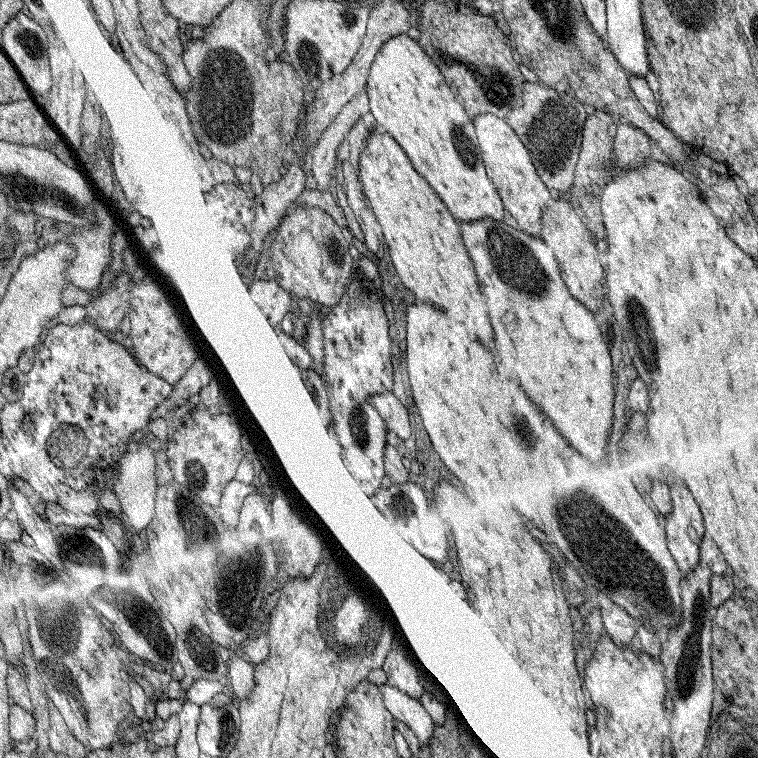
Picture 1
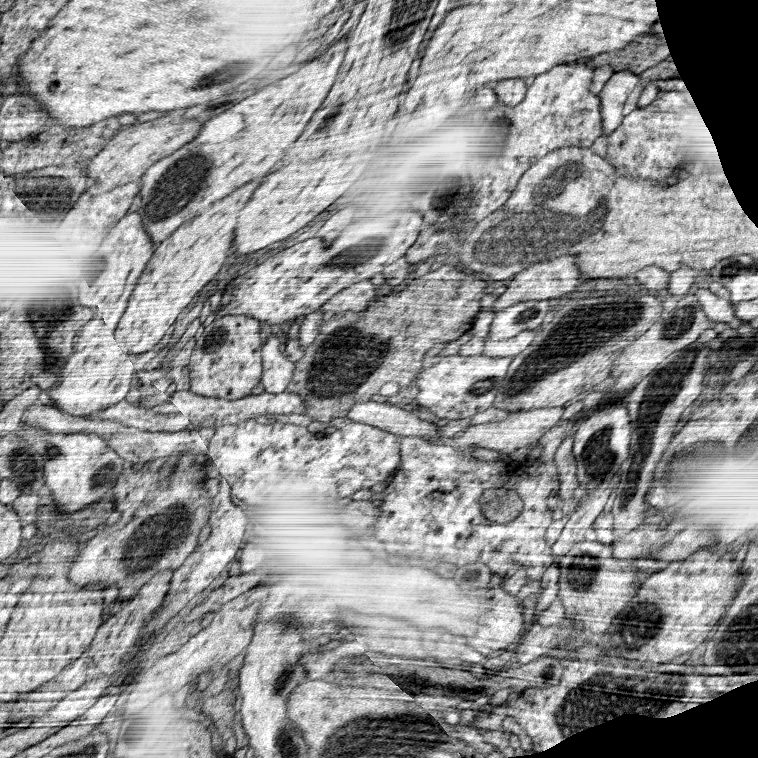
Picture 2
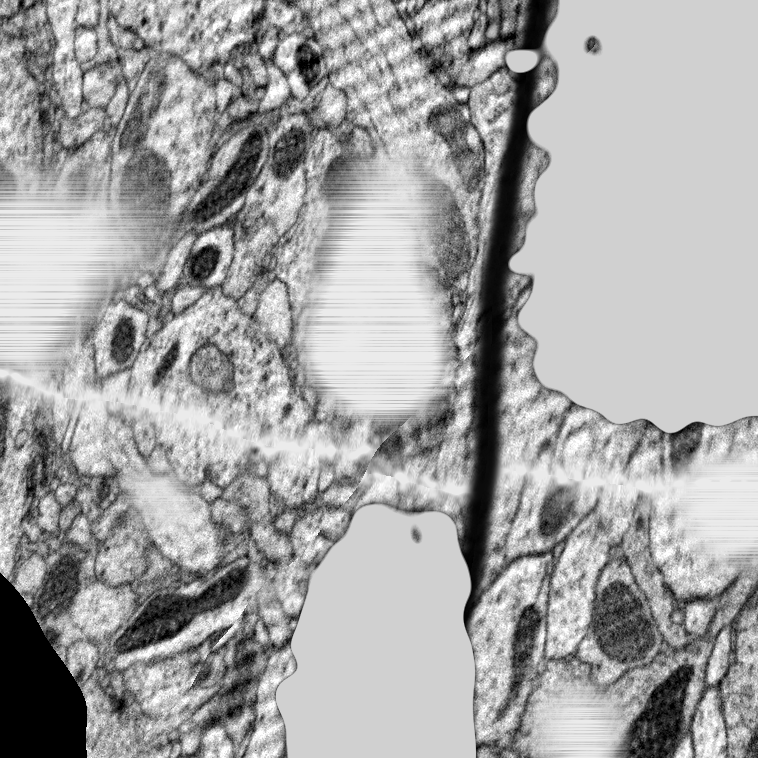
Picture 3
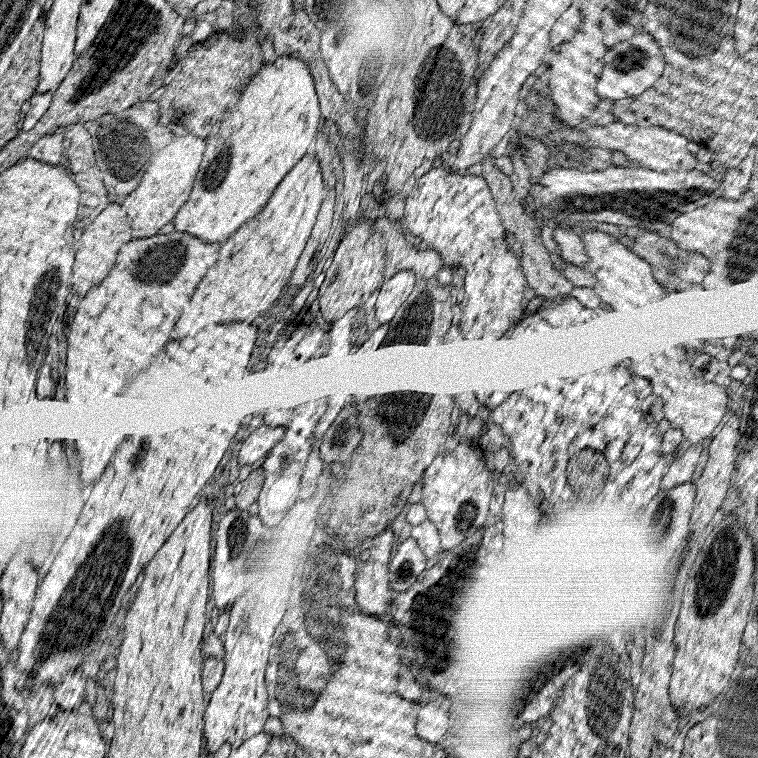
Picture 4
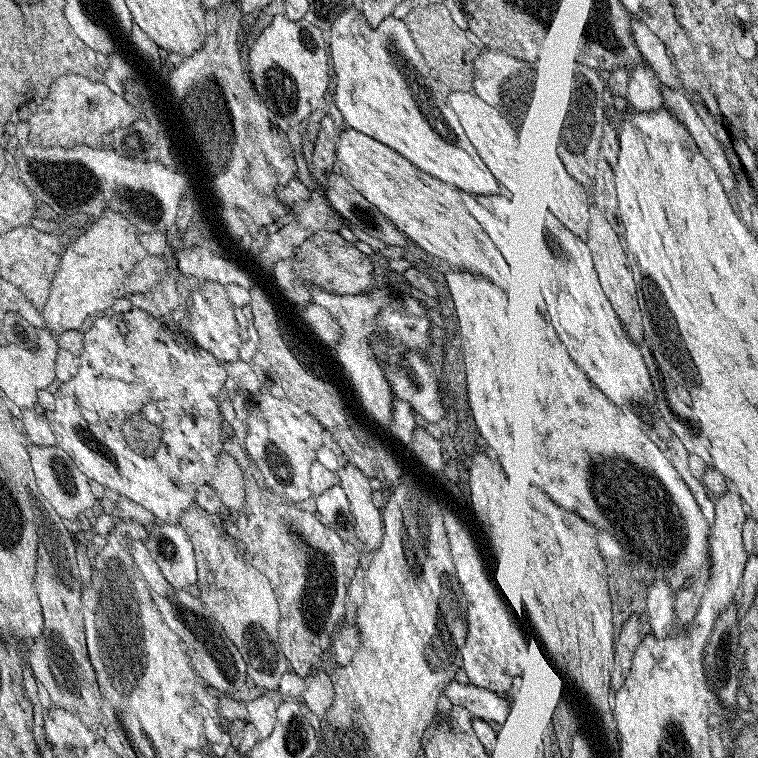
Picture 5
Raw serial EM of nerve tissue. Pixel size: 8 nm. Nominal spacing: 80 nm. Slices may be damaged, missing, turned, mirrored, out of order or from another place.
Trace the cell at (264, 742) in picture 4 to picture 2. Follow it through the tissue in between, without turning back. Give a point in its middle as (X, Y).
(611, 100)

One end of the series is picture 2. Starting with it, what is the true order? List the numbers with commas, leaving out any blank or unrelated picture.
2, 1, 4, 3, 5

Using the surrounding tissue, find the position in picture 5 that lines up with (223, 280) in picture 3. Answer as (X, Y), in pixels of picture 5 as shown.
(176, 521)

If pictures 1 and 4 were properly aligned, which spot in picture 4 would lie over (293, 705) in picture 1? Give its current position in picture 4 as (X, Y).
(370, 740)

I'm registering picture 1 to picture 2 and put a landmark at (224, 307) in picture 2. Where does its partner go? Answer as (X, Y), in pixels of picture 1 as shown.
(357, 275)

